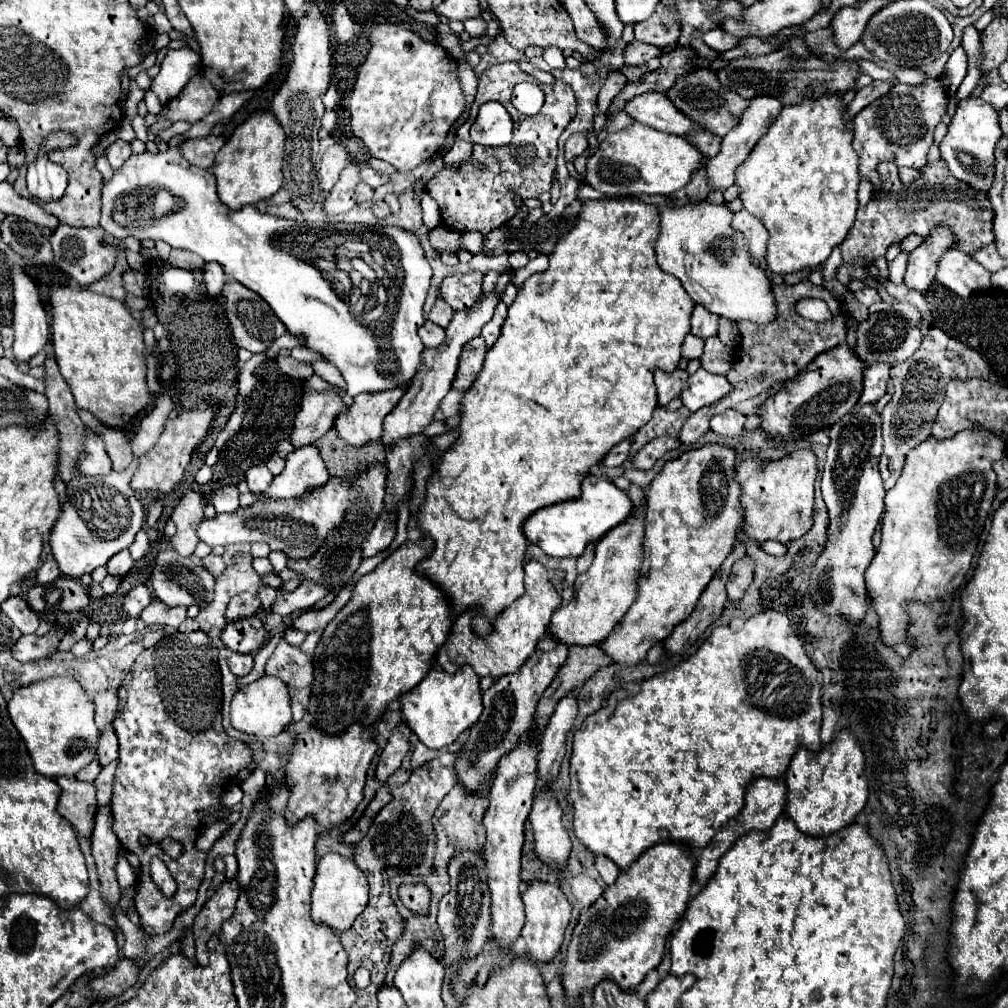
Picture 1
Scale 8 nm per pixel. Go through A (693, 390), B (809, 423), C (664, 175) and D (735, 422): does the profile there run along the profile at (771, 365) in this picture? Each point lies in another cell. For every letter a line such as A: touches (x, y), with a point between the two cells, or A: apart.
A: touches (720, 398)
B: touches (798, 374)
C: apart
D: touches (724, 411)

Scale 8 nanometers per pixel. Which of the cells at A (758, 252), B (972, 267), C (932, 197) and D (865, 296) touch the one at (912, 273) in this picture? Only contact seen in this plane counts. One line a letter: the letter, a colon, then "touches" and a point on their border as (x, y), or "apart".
A: apart
B: touches (940, 260)
C: touches (949, 230)
D: apart

